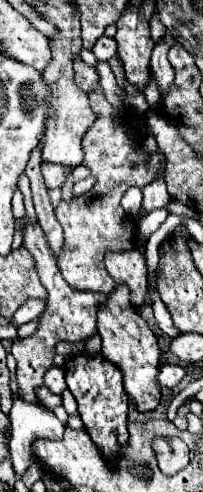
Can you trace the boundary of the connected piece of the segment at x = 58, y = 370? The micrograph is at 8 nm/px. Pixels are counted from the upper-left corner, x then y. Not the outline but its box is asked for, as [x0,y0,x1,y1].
[44,367,66,393]

